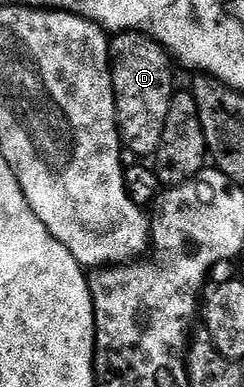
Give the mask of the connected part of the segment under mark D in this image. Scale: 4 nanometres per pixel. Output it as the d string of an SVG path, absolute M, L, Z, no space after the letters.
M136 31L119 32L111 38L110 58L114 73L114 96L118 110L118 136L122 139L122 146L134 155L153 156L160 145L160 137L164 133L164 121L168 117L170 99L175 93L174 75L170 72L172 57L169 52L145 33Z

